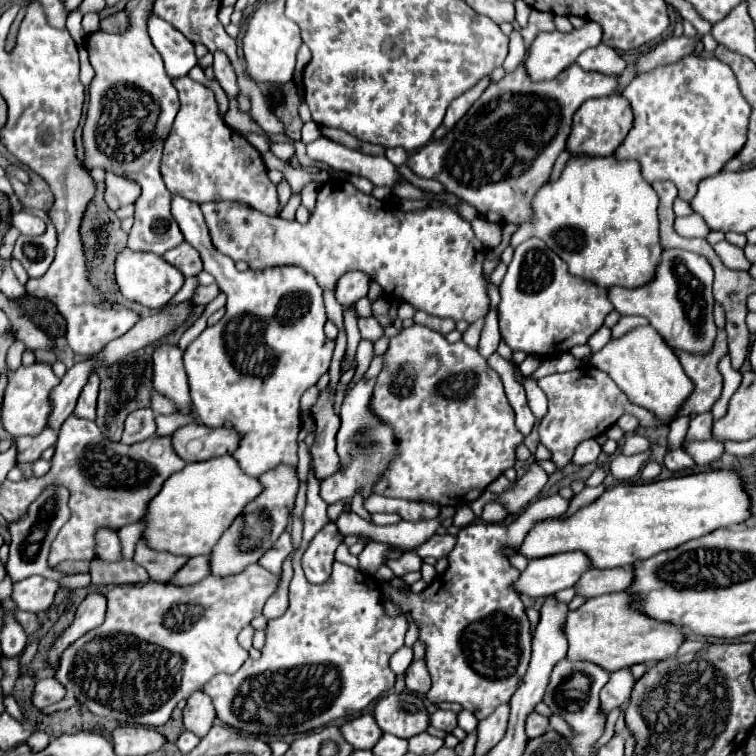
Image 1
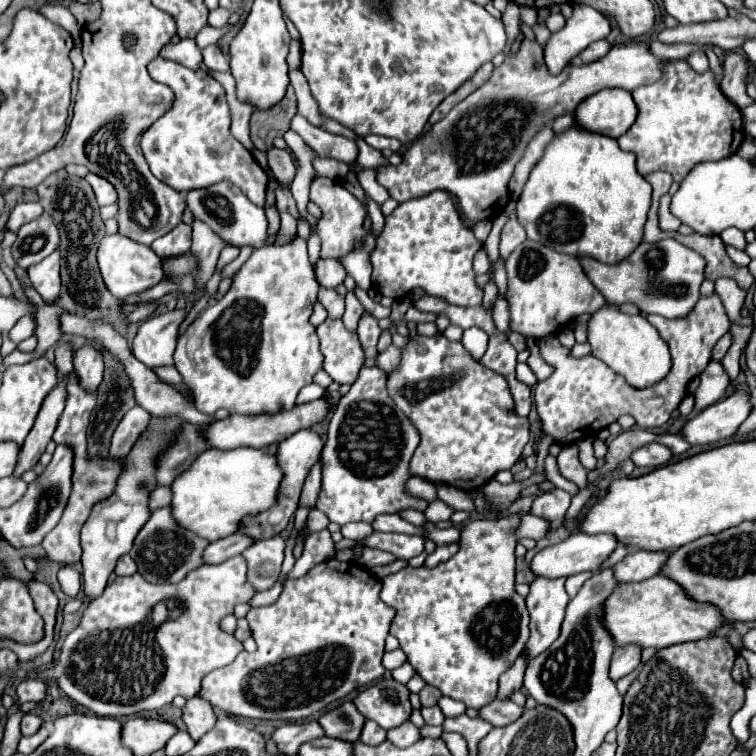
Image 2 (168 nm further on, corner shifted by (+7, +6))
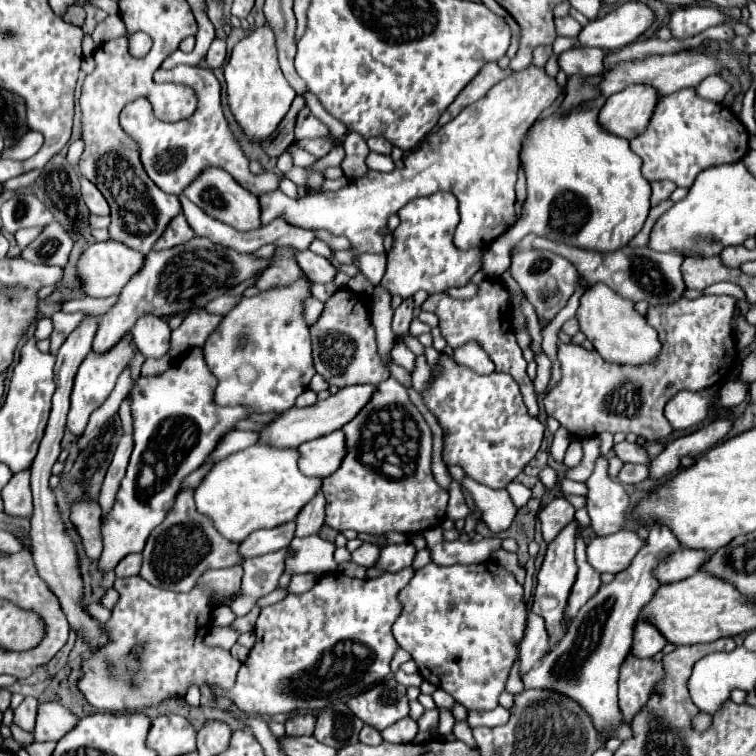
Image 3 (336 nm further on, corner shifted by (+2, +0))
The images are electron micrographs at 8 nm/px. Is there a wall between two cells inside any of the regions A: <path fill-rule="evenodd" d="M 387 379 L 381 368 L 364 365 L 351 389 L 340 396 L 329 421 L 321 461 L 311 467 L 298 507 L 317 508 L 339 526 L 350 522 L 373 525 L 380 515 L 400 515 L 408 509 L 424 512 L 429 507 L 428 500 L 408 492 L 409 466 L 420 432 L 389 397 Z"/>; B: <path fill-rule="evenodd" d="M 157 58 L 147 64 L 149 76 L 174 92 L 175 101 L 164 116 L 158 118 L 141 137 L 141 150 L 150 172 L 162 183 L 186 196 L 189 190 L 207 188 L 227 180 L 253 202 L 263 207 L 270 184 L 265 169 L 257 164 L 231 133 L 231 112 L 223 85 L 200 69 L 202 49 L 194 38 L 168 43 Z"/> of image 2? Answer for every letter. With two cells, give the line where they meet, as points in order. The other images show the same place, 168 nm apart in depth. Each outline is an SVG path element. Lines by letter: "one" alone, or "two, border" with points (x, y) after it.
A: two, border (320, 463), (321, 485), (315, 502), (316, 507)
B: two, border (160, 55), (187, 67), (199, 69)

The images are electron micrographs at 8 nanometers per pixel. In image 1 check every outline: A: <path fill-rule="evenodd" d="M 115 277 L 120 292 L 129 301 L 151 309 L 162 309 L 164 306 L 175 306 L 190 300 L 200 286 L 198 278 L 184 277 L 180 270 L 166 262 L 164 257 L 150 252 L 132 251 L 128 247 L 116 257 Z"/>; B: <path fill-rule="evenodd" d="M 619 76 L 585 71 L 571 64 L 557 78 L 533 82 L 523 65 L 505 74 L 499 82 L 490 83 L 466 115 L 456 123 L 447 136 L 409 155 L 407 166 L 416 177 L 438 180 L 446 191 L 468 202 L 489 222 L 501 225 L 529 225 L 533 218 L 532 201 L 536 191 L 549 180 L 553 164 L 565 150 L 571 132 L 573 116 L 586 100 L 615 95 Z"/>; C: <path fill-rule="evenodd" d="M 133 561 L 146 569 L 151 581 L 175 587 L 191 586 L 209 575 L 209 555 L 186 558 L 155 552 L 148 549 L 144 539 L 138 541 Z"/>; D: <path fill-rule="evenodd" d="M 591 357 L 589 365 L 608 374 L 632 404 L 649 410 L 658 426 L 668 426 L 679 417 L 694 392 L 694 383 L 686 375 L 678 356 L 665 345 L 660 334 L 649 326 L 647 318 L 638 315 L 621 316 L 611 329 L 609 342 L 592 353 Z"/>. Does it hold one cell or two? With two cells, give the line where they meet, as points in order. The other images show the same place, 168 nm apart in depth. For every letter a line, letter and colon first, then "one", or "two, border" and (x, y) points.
A: two, border (185, 277), (179, 290), (167, 302), (167, 305)
B: one
C: two, border (189, 558), (176, 571), (166, 582)
D: two, border (648, 325), (639, 325), (620, 337), (611, 339)

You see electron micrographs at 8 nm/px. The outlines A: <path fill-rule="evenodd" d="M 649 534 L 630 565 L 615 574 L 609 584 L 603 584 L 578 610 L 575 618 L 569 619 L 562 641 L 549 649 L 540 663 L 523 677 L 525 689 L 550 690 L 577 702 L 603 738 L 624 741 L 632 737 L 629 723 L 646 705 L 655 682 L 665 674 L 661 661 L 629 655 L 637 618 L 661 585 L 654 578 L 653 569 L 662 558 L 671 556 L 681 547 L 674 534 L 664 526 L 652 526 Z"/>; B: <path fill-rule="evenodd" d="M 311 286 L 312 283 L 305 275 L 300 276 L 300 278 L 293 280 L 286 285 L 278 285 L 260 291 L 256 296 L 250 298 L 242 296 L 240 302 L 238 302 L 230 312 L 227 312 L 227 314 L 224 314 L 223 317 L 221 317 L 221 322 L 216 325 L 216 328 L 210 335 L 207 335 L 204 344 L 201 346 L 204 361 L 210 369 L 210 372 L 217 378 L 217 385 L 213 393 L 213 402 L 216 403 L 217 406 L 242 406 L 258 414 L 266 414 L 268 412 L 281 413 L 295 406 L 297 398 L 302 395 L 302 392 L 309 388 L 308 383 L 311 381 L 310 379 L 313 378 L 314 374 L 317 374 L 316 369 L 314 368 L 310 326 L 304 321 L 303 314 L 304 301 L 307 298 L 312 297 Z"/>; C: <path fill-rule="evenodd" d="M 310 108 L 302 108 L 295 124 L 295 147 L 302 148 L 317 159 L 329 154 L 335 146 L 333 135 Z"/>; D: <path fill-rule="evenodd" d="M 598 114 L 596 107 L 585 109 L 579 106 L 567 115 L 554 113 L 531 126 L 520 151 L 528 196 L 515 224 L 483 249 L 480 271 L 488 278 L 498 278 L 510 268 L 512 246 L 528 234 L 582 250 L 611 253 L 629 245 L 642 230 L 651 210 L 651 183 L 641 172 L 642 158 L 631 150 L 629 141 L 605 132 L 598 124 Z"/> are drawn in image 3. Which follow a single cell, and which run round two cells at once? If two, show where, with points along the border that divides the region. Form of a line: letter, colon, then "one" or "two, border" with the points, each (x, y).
A: two, border (629, 655), (621, 663), (616, 691), (618, 708), (622, 717), (628, 723)
B: one
C: two, border (331, 139), (315, 137), (295, 140)
D: one

